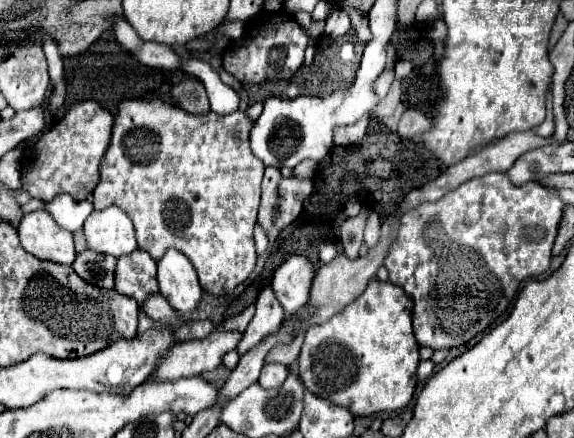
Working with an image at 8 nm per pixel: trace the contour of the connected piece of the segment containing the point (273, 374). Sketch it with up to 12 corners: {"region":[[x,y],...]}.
{"region":[[264,365],[258,383],[264,389],[280,387],[290,369]]}

